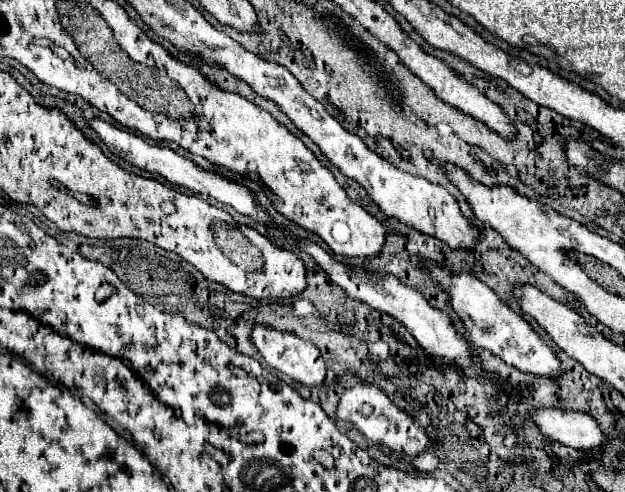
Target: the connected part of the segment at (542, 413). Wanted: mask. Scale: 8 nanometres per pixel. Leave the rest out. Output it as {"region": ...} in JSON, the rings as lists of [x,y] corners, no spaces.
{"region":[[[533,407],[531,419],[545,437],[551,437],[573,449],[597,451],[609,439],[599,423],[591,415],[581,411]]]}

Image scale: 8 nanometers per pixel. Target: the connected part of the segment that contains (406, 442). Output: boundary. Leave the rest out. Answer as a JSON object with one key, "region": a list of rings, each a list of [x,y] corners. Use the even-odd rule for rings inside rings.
{"region":[[[359,383],[359,385],[347,389],[341,395],[339,405],[337,405],[335,411],[337,411],[335,419],[345,419],[345,421],[355,423],[361,429],[361,433],[367,437],[369,443],[379,443],[377,447],[383,453],[387,453],[387,455],[401,453],[399,457],[405,459],[405,461],[409,461],[421,473],[431,473],[437,467],[439,459],[435,455],[431,455],[431,453],[423,453],[423,451],[429,449],[429,443],[431,443],[429,437],[427,437],[427,433],[419,427],[419,423],[411,415],[407,415],[405,411],[401,411],[399,407],[395,407],[393,401],[379,387],[369,385],[369,383]],[[391,449],[393,449],[393,453],[391,453]],[[405,453],[415,455],[415,457],[409,457]],[[417,453],[421,453],[421,455],[417,455]]]}

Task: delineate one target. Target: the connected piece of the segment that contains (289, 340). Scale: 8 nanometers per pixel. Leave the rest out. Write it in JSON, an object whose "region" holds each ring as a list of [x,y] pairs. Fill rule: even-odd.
{"region":[[[263,325],[263,329],[253,331],[253,343],[269,367],[285,373],[295,383],[301,383],[305,387],[321,387],[323,385],[327,367],[325,367],[325,361],[323,361],[319,349],[313,343],[299,339],[293,333],[279,333],[279,331],[265,327],[265,325]]]}

